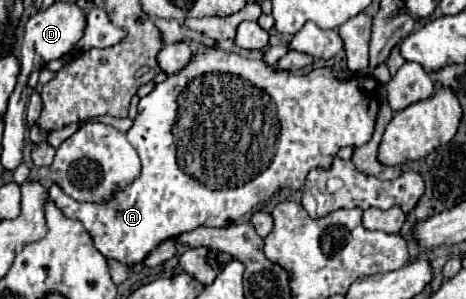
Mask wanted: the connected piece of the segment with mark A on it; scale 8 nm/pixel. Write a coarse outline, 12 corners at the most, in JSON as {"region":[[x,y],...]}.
{"region":[[195,50],[139,102],[141,176],[49,198],[131,268],[371,140],[373,76]]}

